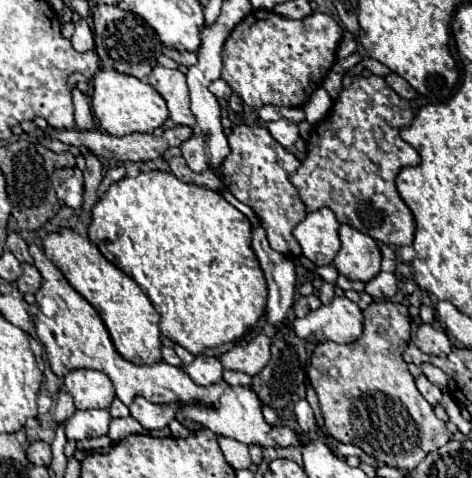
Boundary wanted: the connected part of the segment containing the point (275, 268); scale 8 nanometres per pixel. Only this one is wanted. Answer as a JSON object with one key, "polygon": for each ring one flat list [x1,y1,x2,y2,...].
{"polygon":[[261,226,253,228,253,250,267,278,267,318,279,328,279,324,289,322,289,308,293,306,295,292,295,264,291,258,269,248]]}

